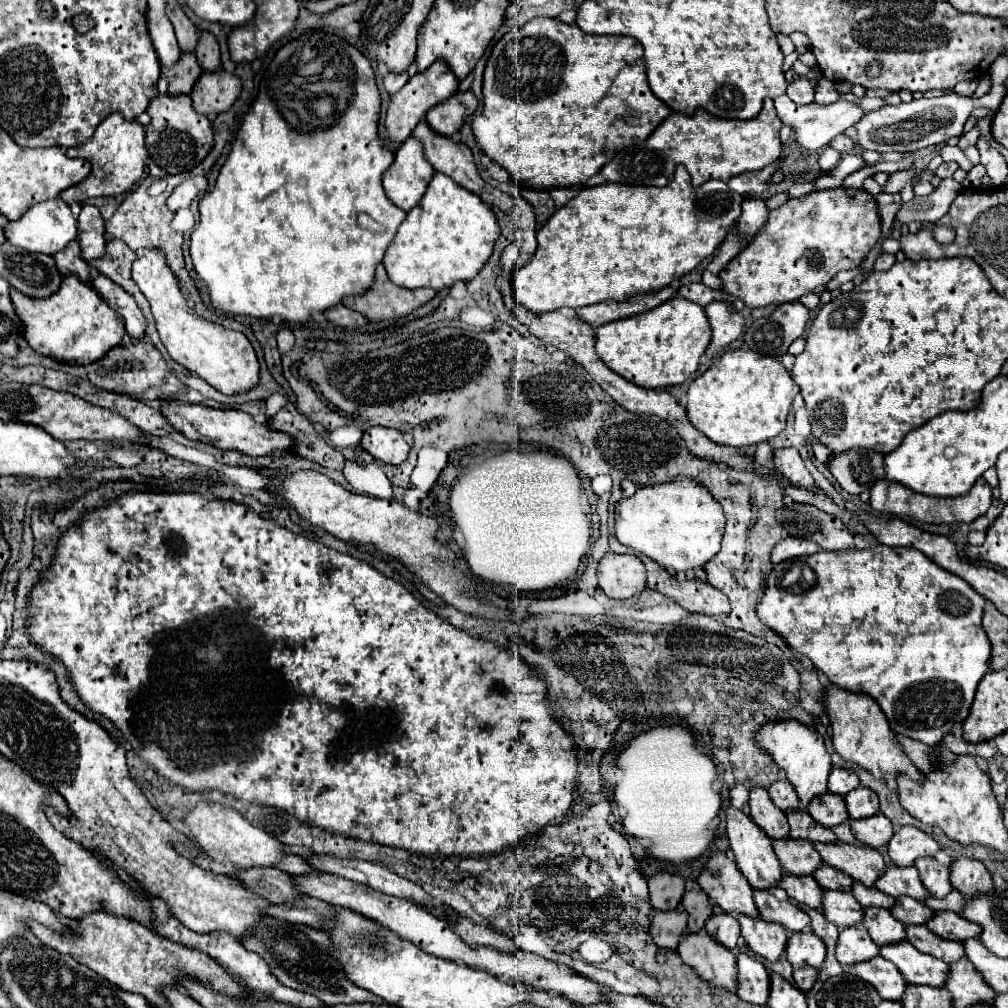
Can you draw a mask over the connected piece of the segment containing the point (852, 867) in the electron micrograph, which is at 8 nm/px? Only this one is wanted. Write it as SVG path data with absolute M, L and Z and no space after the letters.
M836 841L834 845L814 845L822 855L824 863L848 873L854 881L866 887L874 887L878 877L886 873L882 855L870 847L854 847Z

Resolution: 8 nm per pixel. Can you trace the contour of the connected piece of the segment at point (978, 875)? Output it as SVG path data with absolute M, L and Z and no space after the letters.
M960 857L958 861L952 863L950 881L966 901L972 901L976 897L982 897L994 891L994 883L988 869L980 861L968 859L968 857Z

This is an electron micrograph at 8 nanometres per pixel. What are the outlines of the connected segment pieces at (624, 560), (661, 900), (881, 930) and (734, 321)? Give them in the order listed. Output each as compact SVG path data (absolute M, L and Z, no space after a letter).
M608 551L598 565L598 583L610 599L620 599L620 601L632 599L646 589L646 569L636 555L616 555Z
M658 873L648 881L650 907L658 911L672 911L684 897L684 879L678 875Z
M878 907L866 909L862 925L870 933L872 941L878 947L896 945L900 941L906 941L906 929L904 929L904 925L900 921L896 921L892 917L892 913L886 911L886 909L878 909Z
M712 301L704 307L712 325L712 341L706 349L706 357L714 359L718 351L736 341L744 331L744 317L726 301Z

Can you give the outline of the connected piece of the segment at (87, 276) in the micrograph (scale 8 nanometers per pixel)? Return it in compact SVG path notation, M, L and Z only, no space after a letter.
M74 241L74 245L68 245L62 253L54 255L58 269L62 269L62 275L78 275L84 283L92 283L92 269L90 265L80 257L80 245Z

